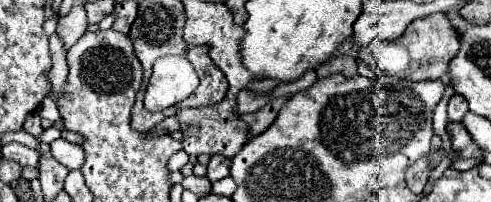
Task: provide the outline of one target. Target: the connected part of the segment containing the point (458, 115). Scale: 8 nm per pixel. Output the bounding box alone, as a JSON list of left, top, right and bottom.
[447,94,469,122]

